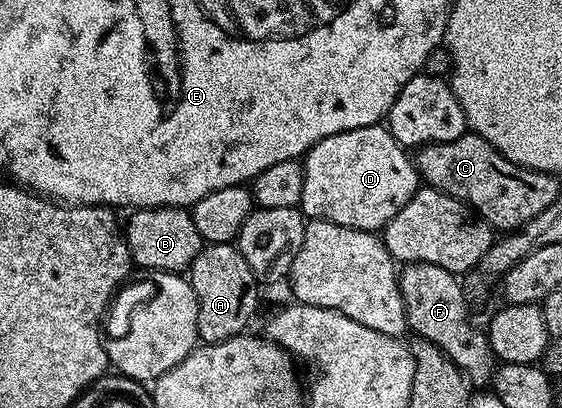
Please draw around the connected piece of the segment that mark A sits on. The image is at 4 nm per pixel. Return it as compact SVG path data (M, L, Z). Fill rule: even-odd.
M205 244L186 270L198 299L198 338L203 344L213 345L231 337L239 337L252 321L256 304L260 301L258 278L250 271L250 263L242 259L235 244Z

